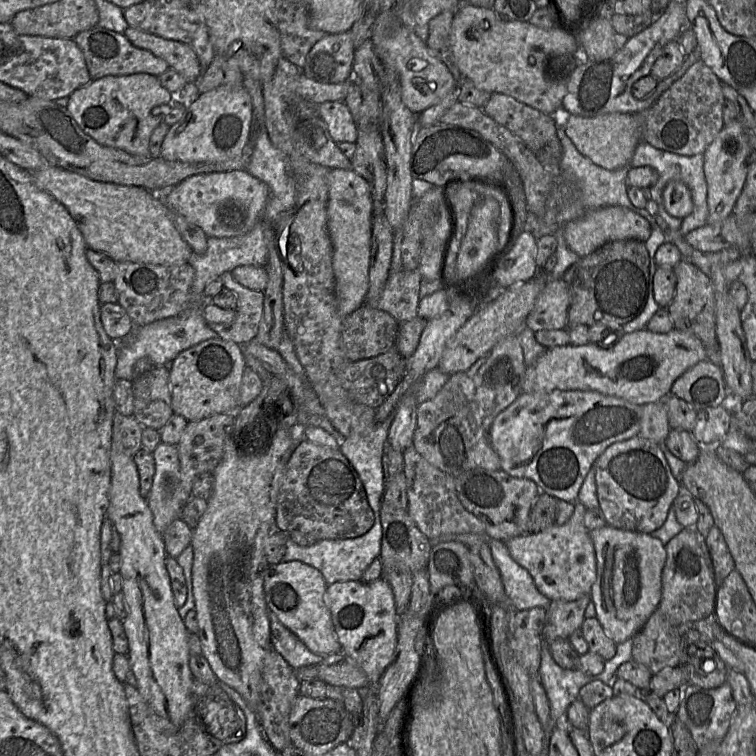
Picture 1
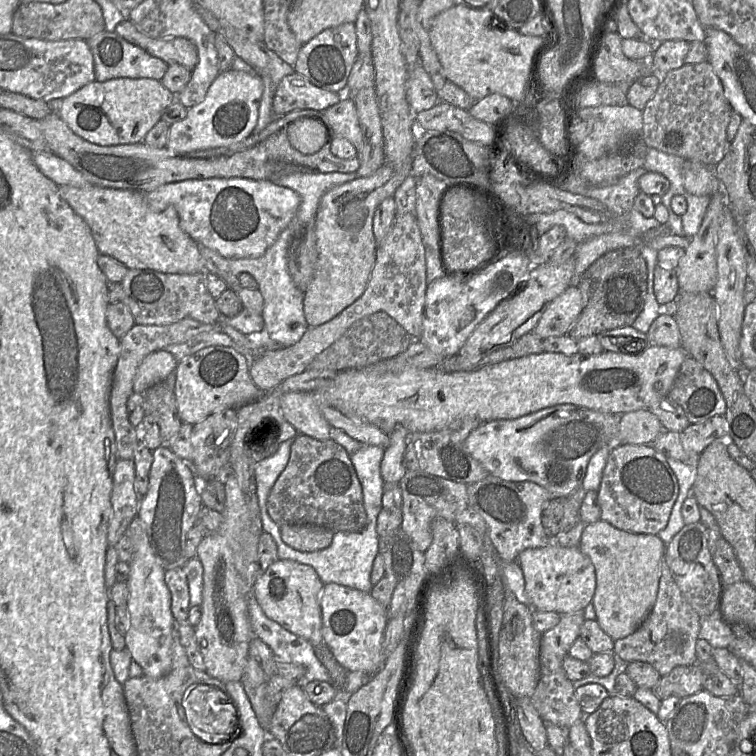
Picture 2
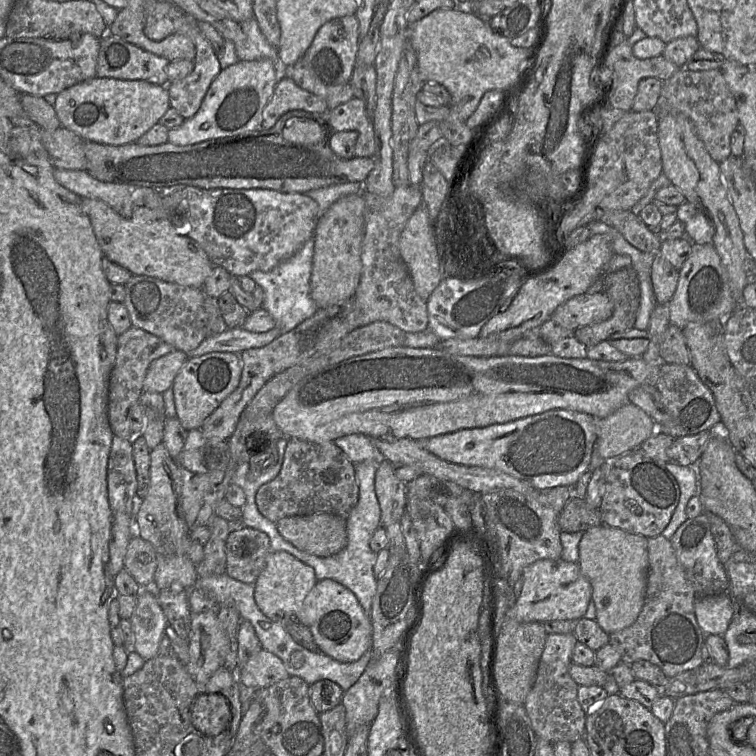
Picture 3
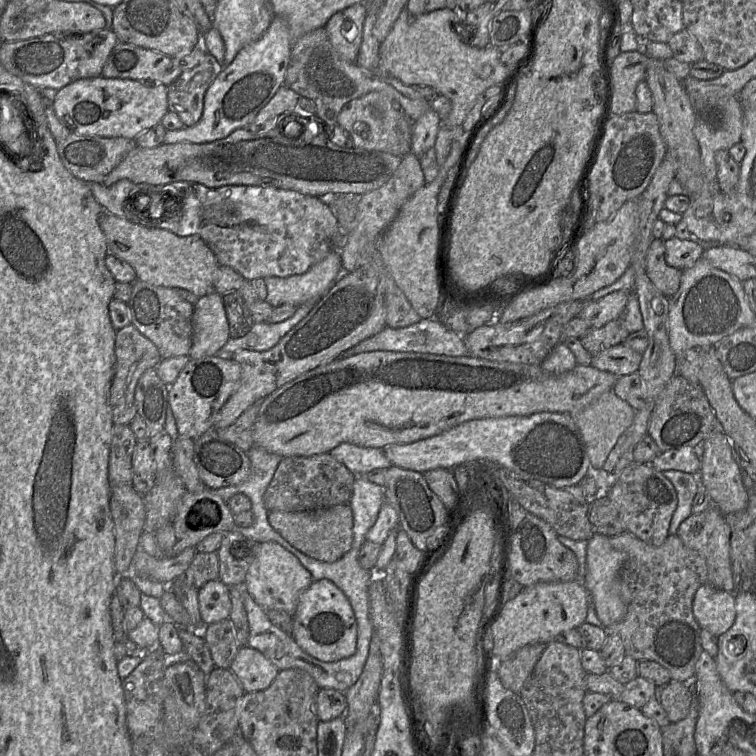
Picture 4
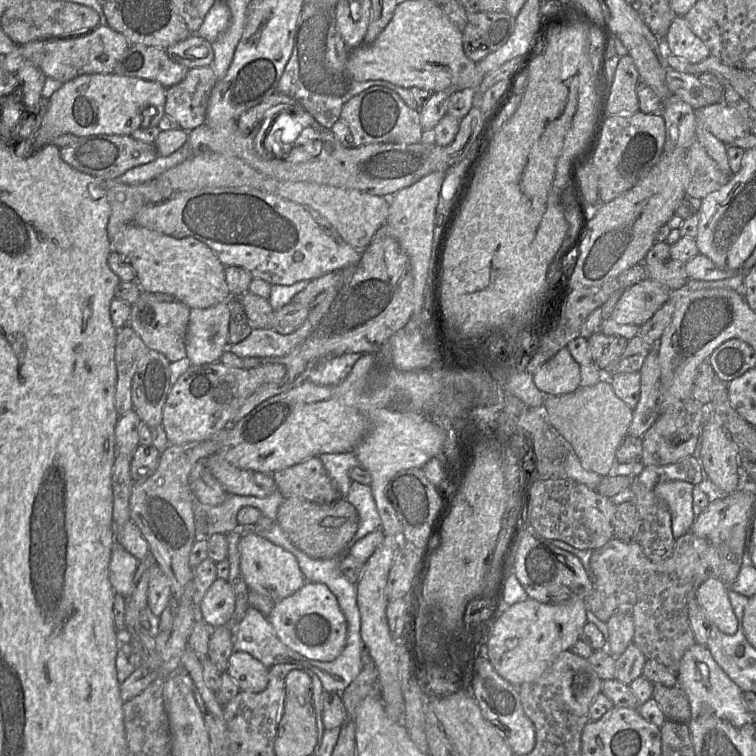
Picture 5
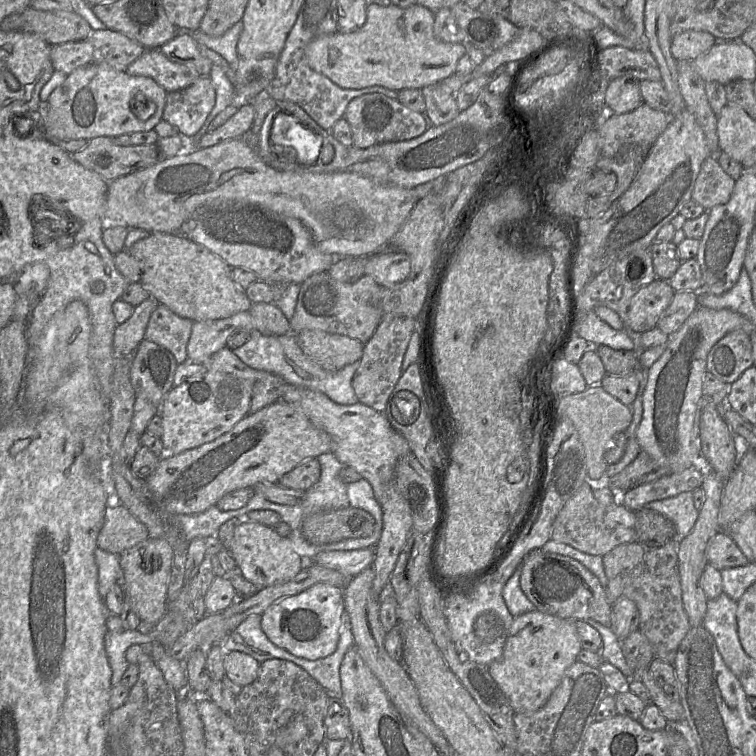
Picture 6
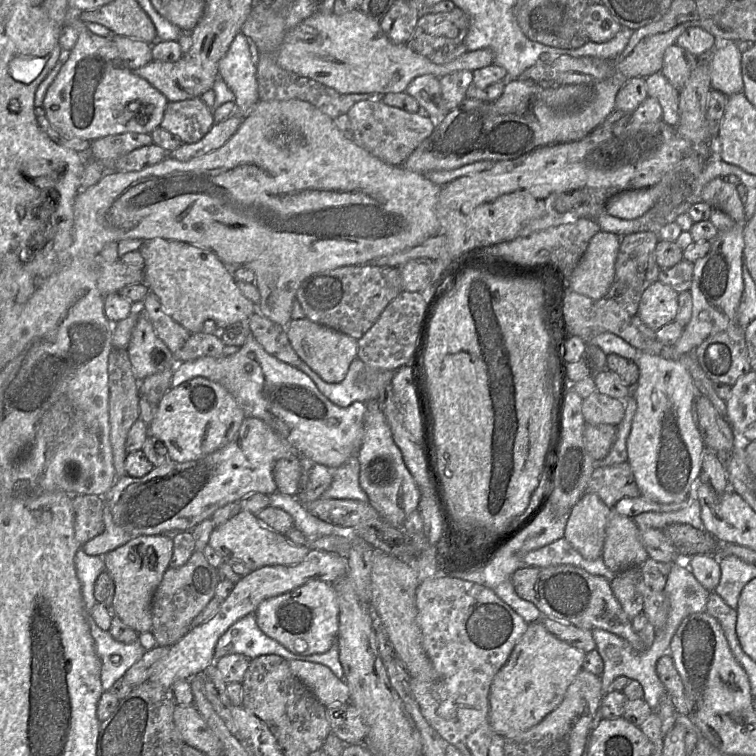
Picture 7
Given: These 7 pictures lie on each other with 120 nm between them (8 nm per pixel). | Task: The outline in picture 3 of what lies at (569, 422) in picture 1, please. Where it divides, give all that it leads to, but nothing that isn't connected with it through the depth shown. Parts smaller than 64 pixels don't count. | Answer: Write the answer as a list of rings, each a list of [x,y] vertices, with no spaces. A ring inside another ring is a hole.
[[[553,409],[503,424],[462,429],[418,442],[444,461],[495,469],[544,490],[574,486],[588,470],[597,439],[596,420],[586,413]]]

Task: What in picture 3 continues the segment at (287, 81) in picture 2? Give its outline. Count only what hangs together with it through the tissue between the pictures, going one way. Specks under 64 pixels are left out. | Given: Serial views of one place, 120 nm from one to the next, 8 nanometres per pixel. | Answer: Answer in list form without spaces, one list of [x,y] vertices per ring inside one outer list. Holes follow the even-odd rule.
[[[282,76],[262,111],[261,129],[272,128],[277,120],[291,110],[303,110],[326,115],[326,102],[319,96],[300,88],[292,79]]]

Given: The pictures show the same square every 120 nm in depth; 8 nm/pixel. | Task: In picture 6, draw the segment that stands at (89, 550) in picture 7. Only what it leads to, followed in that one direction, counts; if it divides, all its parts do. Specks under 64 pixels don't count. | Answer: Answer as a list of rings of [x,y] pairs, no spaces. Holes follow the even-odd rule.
[[[112,493],[112,501],[106,509],[104,525],[97,538],[97,548],[121,555],[147,538],[146,527]]]

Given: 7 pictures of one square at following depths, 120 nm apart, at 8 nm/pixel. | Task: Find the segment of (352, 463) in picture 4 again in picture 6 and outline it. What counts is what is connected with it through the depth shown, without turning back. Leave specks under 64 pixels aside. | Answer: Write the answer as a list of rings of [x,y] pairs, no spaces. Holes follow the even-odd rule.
[[[331,452],[321,454],[317,461],[320,465],[320,478],[309,490],[305,491],[305,496],[302,502],[298,505],[304,511],[304,516],[311,512],[319,512],[323,510],[334,510],[349,507],[349,500],[347,496],[347,484],[345,484],[339,477],[343,464]]]

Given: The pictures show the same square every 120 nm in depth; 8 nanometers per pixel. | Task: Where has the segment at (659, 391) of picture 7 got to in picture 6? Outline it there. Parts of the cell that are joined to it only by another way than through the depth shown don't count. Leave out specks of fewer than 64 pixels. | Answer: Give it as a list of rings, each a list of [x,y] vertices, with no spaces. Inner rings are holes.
[[[698,306],[678,330],[668,335],[663,354],[647,370],[642,419],[636,430],[637,441],[642,451],[658,464],[665,464],[671,472],[695,467],[701,451],[700,433],[695,437],[694,421],[699,407],[702,409],[707,355],[718,340],[737,329],[750,335],[755,326],[735,311]]]

